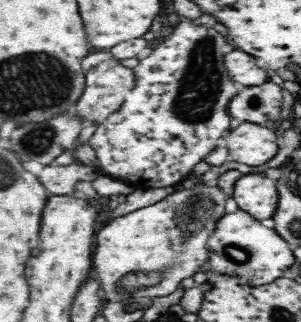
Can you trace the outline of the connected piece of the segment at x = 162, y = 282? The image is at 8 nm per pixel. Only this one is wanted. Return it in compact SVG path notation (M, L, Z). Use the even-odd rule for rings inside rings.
M214 183L195 186L189 190L174 191L155 204L113 219L111 224L96 232L93 266L100 281L102 300L105 300L105 304L121 303L131 297L167 296L178 290L179 281L193 276L209 258L208 238L217 220L226 213L225 200Z

